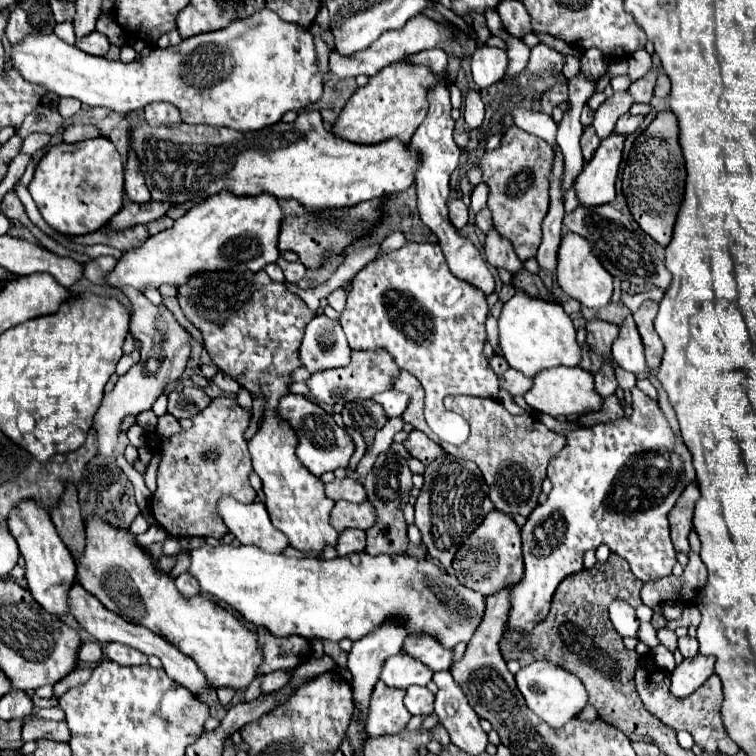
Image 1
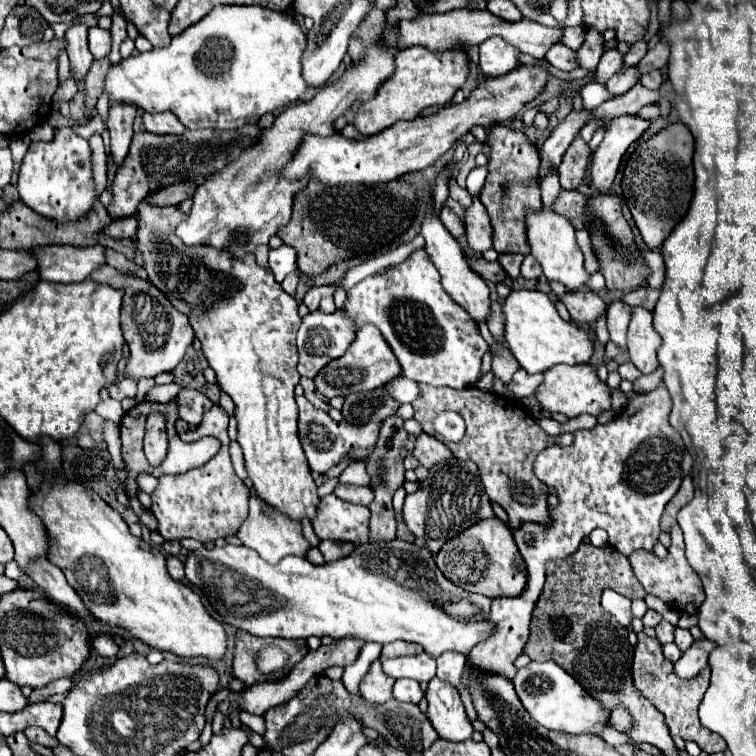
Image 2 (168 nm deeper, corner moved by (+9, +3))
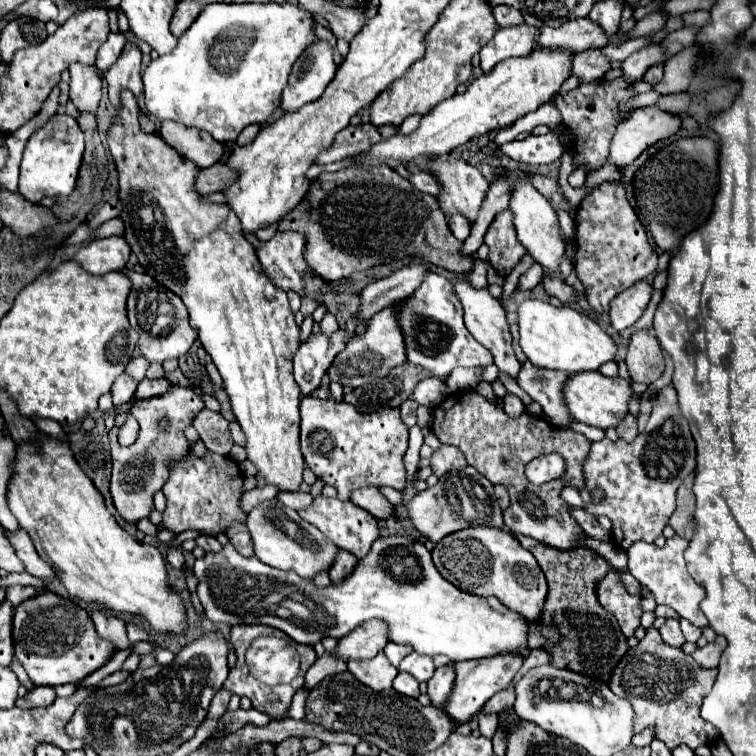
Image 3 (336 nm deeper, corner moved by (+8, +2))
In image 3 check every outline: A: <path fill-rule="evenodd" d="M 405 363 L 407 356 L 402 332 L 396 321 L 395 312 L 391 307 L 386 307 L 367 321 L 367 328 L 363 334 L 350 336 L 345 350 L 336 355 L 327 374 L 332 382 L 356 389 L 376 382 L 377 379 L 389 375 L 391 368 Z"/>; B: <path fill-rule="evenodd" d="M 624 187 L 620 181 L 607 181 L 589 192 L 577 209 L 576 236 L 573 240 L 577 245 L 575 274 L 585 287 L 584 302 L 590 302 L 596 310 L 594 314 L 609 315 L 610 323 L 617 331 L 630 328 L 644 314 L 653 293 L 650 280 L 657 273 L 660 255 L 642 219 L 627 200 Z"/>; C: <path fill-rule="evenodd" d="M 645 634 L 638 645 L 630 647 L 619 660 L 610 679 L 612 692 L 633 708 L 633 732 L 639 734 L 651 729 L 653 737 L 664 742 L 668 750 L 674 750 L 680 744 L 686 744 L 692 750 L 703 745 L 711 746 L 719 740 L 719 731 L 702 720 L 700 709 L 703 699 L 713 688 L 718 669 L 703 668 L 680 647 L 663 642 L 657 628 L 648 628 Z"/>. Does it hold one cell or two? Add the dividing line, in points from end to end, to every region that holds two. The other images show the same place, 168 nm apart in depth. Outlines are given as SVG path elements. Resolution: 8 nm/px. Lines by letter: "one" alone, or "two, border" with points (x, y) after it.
A: one
B: two, border (649, 281), (641, 280), (624, 289), (609, 304), (609, 314)
C: one

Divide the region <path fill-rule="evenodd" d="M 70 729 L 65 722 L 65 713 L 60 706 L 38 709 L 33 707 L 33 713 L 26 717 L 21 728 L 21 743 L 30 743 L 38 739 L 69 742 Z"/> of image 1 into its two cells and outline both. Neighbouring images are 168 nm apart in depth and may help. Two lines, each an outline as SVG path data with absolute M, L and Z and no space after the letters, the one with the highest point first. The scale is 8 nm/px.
M59 705L47 709L38 709L37 707L33 707L32 714L44 719L65 721L65 713L63 713L63 710Z
M33 714L24 719L21 728L21 743L30 743L38 739L69 742L70 729L65 721L55 721L37 717Z

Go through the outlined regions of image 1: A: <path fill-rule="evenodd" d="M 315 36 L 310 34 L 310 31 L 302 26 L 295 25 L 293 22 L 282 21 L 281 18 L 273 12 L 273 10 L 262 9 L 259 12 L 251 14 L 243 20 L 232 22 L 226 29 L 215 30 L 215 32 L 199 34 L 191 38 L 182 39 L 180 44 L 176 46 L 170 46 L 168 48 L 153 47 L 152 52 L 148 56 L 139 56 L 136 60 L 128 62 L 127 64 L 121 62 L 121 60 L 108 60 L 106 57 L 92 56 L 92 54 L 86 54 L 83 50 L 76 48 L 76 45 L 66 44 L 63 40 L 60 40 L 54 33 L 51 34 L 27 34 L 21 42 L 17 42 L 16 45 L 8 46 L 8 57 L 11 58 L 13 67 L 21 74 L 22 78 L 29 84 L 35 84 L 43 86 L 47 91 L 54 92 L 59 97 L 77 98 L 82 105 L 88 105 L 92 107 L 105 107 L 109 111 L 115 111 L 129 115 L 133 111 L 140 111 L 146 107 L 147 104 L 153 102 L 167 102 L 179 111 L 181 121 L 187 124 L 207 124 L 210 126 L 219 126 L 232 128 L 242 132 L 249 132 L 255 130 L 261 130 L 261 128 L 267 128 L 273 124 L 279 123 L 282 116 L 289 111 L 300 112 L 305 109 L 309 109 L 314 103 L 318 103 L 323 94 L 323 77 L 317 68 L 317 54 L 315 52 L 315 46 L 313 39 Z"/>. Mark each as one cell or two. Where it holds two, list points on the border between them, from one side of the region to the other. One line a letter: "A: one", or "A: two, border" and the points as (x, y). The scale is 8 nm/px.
A: one

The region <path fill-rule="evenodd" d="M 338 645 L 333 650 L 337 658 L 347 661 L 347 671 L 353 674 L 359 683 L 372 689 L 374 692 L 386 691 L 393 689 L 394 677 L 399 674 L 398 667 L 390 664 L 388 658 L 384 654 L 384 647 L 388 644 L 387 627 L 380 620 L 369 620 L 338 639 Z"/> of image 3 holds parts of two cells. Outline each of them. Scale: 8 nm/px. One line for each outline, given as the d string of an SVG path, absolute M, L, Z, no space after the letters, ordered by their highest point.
M369 620L343 636L343 638L338 639L338 645L333 650L337 658L342 658L342 660L370 660L370 658L379 654L383 651L386 644L388 644L388 634L387 627L380 620Z
M380 651L370 660L347 661L347 671L374 692L393 689L394 677L399 674L398 667L390 664L384 651Z

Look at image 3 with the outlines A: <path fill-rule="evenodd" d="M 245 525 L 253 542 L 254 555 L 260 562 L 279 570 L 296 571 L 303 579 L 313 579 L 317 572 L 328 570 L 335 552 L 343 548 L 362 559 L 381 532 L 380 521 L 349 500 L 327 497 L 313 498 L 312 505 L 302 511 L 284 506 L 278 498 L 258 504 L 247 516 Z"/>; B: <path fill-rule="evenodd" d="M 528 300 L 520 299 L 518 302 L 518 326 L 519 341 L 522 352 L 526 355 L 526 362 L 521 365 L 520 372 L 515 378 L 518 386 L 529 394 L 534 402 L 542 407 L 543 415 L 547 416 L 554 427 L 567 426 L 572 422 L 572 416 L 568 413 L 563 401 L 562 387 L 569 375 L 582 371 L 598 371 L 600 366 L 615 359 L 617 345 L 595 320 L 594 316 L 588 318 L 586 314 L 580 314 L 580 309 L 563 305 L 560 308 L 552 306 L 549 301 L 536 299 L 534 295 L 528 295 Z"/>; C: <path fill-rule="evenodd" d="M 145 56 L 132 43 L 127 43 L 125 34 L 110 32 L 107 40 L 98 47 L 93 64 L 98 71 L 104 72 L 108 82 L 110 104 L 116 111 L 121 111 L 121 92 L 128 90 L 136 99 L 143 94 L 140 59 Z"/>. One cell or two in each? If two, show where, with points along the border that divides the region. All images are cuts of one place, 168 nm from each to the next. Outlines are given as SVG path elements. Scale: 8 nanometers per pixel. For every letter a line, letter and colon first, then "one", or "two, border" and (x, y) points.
A: two, border (299, 511), (298, 513), (304, 519), (312, 523), (337, 548)
B: two, border (527, 360), (536, 367), (557, 369), (564, 371), (568, 375)
C: two, border (126, 42), (118, 57), (104, 73)

